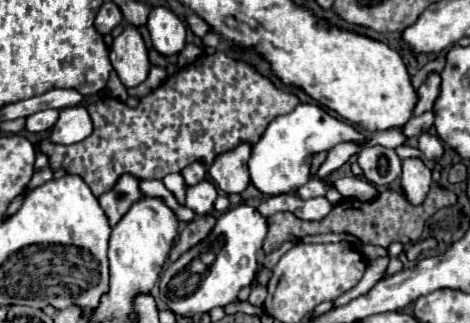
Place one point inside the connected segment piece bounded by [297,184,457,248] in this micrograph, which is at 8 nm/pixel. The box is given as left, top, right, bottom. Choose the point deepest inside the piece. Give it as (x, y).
(390, 218)

